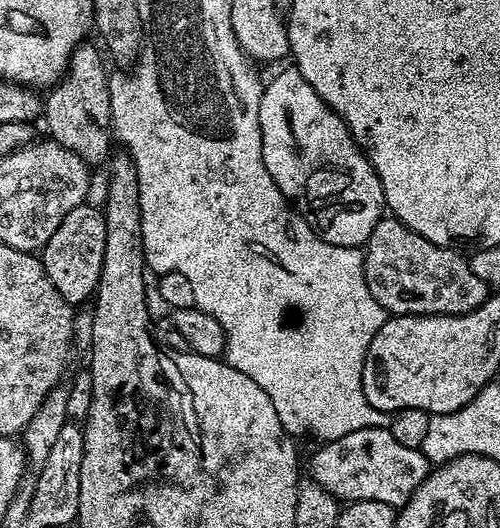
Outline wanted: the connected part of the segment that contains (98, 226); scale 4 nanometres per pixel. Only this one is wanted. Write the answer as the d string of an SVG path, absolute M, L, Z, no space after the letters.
M87 202L68 210L64 222L56 226L56 234L40 250L40 259L52 286L60 290L62 297L71 306L82 306L86 299L98 290L98 279L104 262L104 238L106 237L106 217L95 205Z

